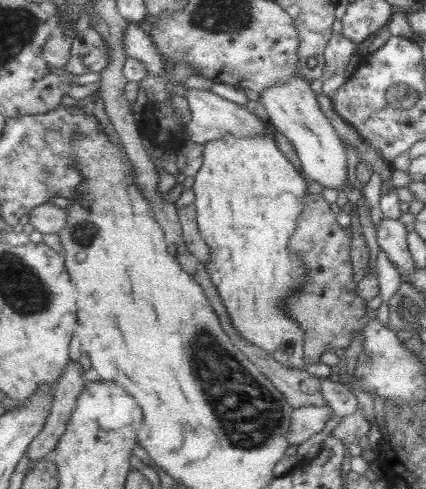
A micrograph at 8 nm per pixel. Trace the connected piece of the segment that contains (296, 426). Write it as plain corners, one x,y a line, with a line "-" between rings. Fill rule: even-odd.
325,404
323,407
303,406
295,408
292,416
292,428
288,434
289,443
301,445
303,441
319,434
333,416
335,415
333,415
333,409
329,407
329,404

